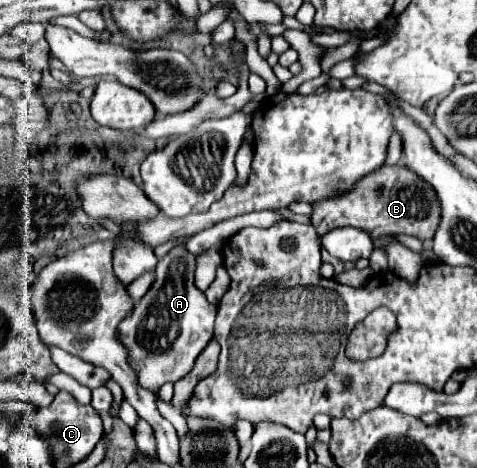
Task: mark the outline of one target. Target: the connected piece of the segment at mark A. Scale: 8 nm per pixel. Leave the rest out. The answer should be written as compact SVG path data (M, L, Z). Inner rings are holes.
M183 246L173 248L165 258L159 260L157 264L157 278L153 282L153 286L149 288L149 292L133 306L133 312L121 320L121 324L117 326L117 338L119 342L125 346L127 350L127 362L133 366L133 370L137 372L139 384L157 394L159 388L163 384L175 384L181 378L185 378L191 368L195 358L203 352L203 348L209 344L209 340L213 338L213 320L215 320L215 312L217 306L209 304L205 300L205 294L195 286L193 282L193 274L195 274L195 254L189 254Z

